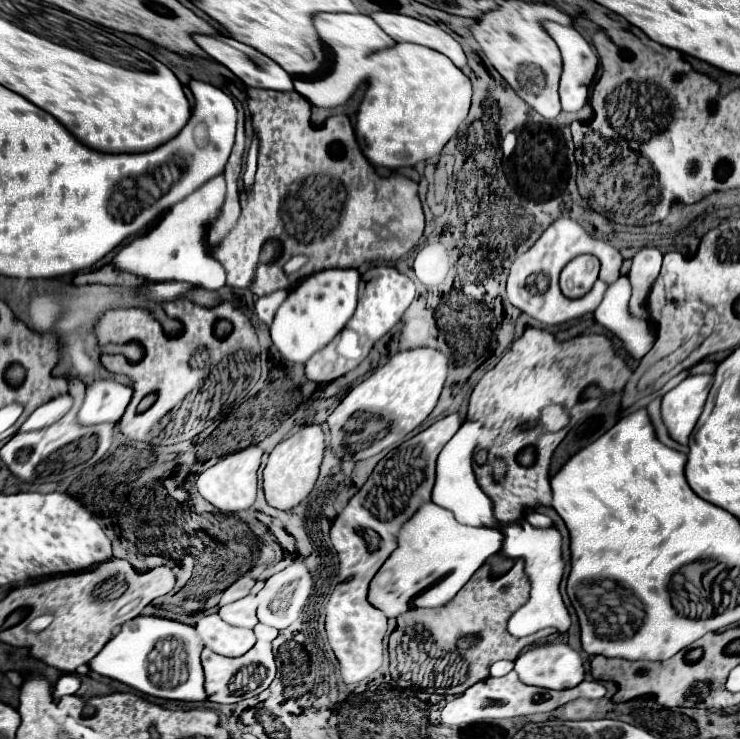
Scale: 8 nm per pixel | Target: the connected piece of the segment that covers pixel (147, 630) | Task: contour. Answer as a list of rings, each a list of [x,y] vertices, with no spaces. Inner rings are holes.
[[[138,615],[126,621],[120,633],[104,645],[104,649],[90,661],[90,669],[98,675],[126,683],[128,687],[162,699],[176,701],[204,701],[204,675],[200,665],[202,639],[198,631],[186,623]],[[158,643],[158,657],[156,657]]]

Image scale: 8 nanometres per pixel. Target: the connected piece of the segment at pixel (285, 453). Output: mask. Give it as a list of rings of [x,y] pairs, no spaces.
[[[320,425],[302,427],[290,439],[280,441],[270,453],[268,465],[264,469],[264,495],[268,505],[286,511],[302,503],[318,479],[322,457],[324,457],[324,433]]]

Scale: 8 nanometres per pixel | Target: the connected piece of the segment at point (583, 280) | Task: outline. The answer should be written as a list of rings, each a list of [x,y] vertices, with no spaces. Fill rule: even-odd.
[[[580,255],[572,259],[560,275],[560,289],[566,297],[578,299],[586,295],[598,279],[600,261],[594,255]]]

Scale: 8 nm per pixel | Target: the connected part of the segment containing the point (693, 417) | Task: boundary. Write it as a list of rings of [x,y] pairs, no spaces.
[[[690,375],[662,399],[662,419],[674,441],[688,445],[688,437],[704,409],[714,375]]]

